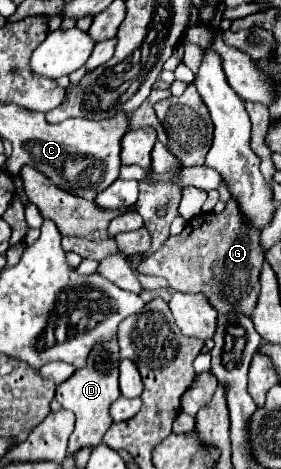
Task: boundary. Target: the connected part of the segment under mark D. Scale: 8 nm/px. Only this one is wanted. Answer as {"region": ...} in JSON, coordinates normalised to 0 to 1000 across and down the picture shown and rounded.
{"region":[[[402,716],[381,729],[338,733],[338,742],[310,759],[310,776],[274,789],[246,810],[203,823],[196,853],[231,870],[253,874],[274,887],[267,917],[246,934],[246,959],[274,964],[295,951],[345,951],[381,921],[381,913],[402,904],[388,887],[388,866],[431,844],[423,836],[423,733],[416,716]]]}

